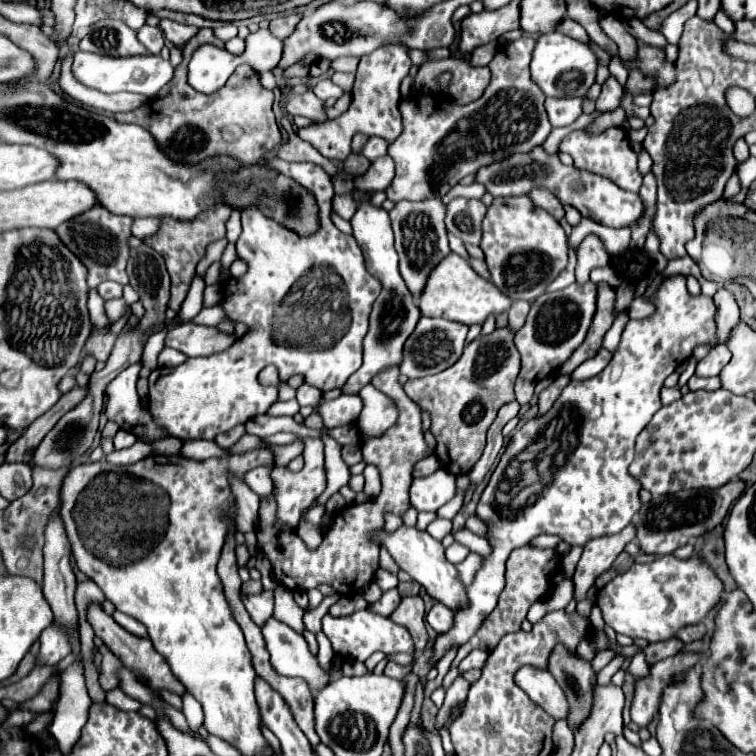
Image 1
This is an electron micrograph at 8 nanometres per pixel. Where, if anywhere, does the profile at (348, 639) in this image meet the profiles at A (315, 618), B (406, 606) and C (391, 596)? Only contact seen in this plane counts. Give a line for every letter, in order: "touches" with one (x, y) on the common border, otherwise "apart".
A: touches (321, 621)
B: touches (407, 632)
C: touches (378, 613)

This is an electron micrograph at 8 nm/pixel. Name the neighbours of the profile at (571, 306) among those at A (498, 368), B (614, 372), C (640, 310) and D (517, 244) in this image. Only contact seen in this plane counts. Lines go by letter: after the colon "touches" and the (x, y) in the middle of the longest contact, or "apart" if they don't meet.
A: touches (519, 353)
B: apart
C: apart
D: touches (539, 296)

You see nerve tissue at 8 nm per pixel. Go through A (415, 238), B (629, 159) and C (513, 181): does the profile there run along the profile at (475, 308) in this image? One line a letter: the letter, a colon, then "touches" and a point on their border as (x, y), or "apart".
A: touches (430, 272)
B: apart
C: apart

